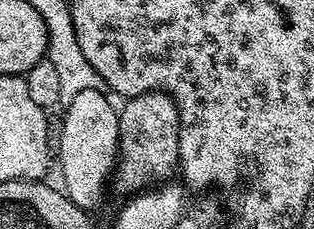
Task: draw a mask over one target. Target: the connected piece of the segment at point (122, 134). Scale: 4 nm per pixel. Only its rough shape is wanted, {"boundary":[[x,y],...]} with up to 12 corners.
{"boundary":[[161,92],[118,110],[112,188],[145,191],[178,165],[178,109]]}

